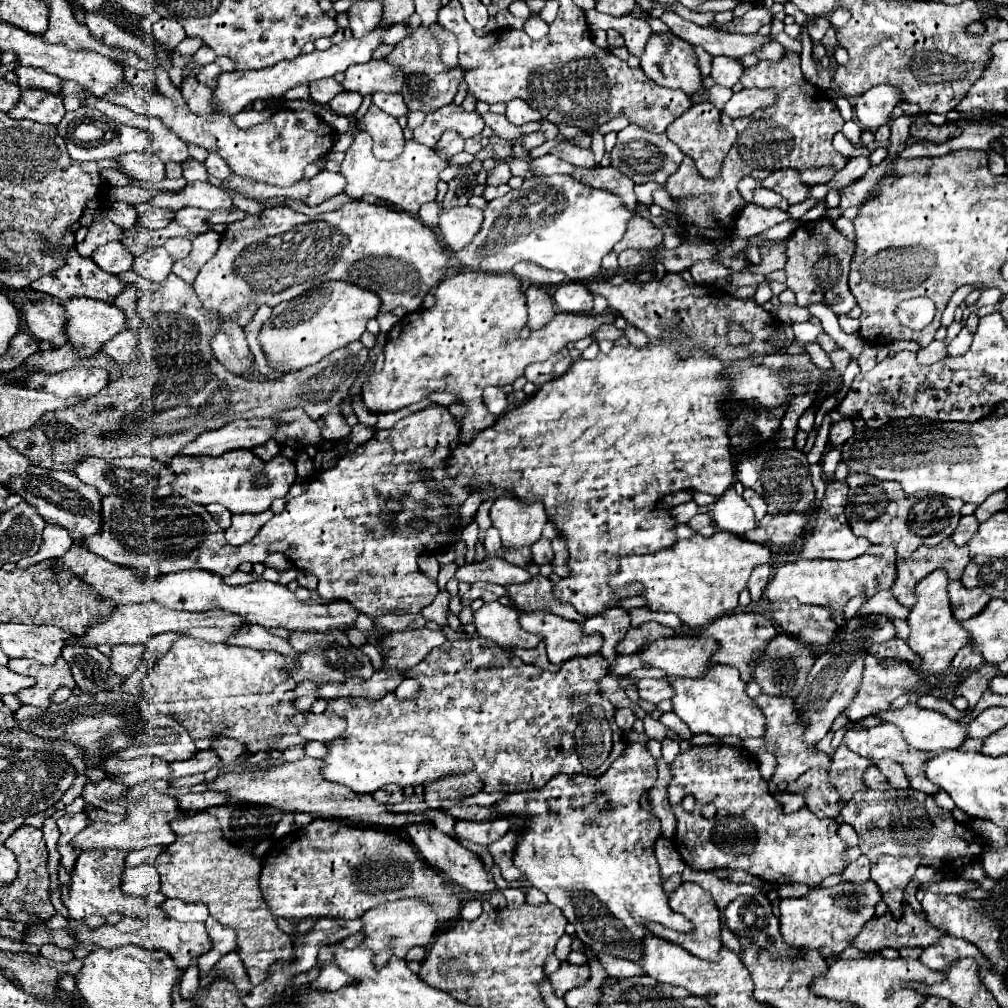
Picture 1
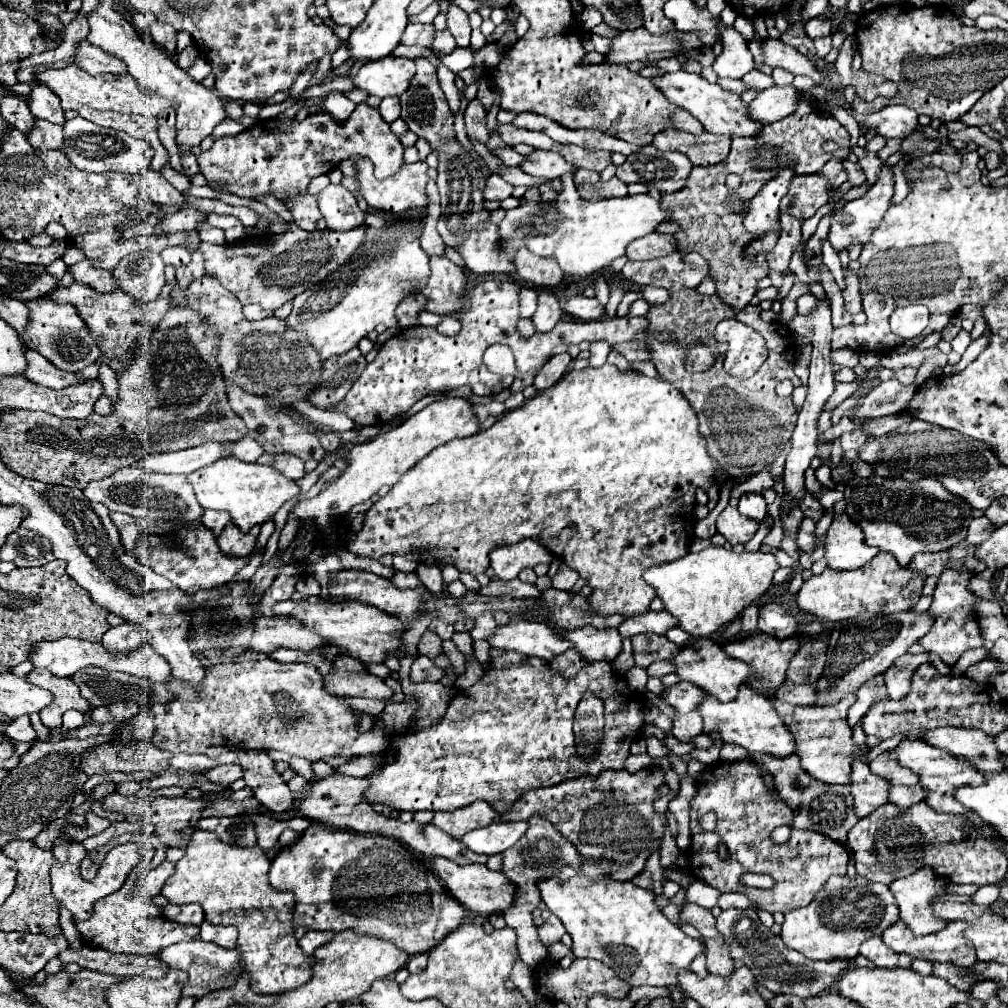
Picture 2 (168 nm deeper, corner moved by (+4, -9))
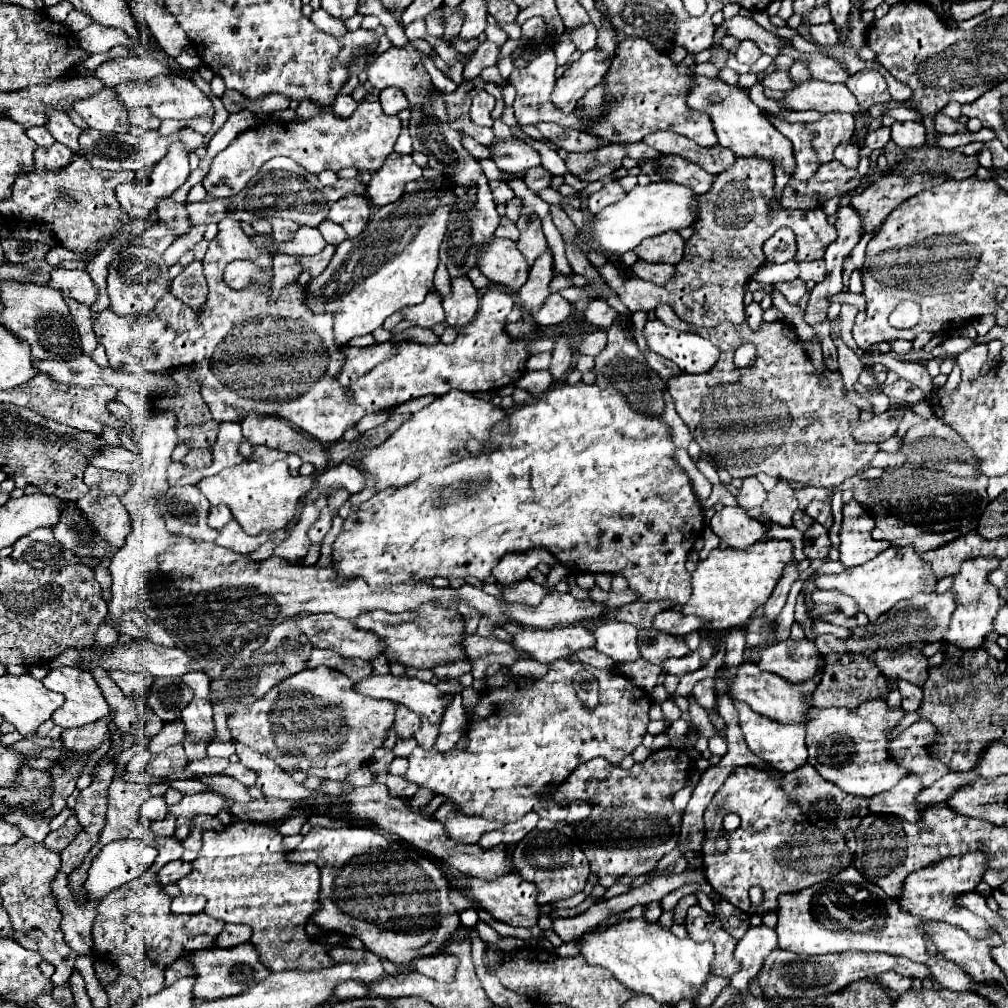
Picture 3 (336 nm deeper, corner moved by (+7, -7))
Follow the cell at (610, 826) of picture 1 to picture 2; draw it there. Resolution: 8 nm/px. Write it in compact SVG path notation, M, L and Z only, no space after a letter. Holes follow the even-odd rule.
M584 861L576 873L572 867L562 869L560 877L538 883L542 901L560 917L572 937L574 957L598 959L618 973L626 983L668 987L676 985L678 973L688 971L690 963L706 951L702 941L688 937L678 925L672 925L654 905L654 893L634 887L630 881L620 883L604 875L608 861Z

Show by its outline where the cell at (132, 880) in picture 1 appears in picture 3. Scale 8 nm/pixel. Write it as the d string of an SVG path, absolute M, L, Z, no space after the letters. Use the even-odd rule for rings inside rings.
M181 859L171 861L171 863L163 865L163 867L157 871L157 885L161 885L161 887L171 885L171 883L175 883L177 879L185 877L185 873L189 873L189 869L191 869L191 865L185 863L185 861L181 861Z

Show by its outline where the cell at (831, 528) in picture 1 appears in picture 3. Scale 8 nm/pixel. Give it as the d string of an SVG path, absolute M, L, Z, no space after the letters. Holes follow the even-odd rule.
M857 501L843 505L843 523L839 529L839 561L845 567L863 565L889 547L887 541L875 541L871 537L871 529L873 517L865 517L865 511L861 505L857 505Z

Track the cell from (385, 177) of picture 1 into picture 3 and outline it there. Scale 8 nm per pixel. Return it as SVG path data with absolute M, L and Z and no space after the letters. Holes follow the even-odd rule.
M391 153L381 165L381 169L373 173L367 185L369 201L377 207L389 205L405 193L405 185L409 181L417 181L419 177L421 167L411 159L411 155Z

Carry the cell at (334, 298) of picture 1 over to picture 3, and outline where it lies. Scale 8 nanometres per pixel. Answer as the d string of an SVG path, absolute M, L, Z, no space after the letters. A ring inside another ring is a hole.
M423 175L417 183L407 185L407 193L401 199L379 207L359 237L339 243L327 269L307 283L307 307L315 313L333 315L333 333L339 347L347 345L355 335L367 335L375 331L391 313L417 305L425 299L425 295L431 291L429 285L433 283L433 273L439 263L439 245L447 231L447 213L453 201L455 199L449 181L443 181L441 187L441 177Z

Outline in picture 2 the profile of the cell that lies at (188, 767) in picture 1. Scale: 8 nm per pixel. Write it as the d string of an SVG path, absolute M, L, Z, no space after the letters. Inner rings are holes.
M222 765L206 771L208 781L218 783L218 785L232 785L236 779L242 777L242 767L240 765Z

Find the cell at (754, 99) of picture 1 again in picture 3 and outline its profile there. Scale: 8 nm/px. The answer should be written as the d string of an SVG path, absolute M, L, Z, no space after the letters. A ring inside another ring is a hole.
M809 79L793 89L785 91L779 99L791 111L805 111L815 109L821 113L843 111L843 113L857 113L859 105L853 93L845 87L845 83L827 83Z

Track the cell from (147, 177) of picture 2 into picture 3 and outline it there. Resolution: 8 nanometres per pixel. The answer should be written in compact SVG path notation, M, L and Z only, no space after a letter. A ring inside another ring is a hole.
M161 197L161 201L157 203L157 209L155 213L159 215L161 221L165 221L167 225L175 227L179 235L187 233L189 231L189 221L187 221L187 211L185 211L185 205L183 203L177 203L173 201L171 197Z

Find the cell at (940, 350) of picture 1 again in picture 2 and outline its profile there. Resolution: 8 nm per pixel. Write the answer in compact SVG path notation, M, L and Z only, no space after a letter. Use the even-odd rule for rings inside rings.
M912 367L900 369L900 371L894 373L894 379L898 383L902 383L902 385L914 385L914 381L916 381L916 369L912 369Z

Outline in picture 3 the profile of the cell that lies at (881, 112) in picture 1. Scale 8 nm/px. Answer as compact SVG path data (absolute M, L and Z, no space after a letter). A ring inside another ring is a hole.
M895 121L891 127L891 139L903 149L923 145L925 143L925 127L915 121L905 121L905 123Z

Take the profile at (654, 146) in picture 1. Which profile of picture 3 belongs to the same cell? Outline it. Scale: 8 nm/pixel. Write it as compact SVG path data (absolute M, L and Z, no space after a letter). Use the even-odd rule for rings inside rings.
M661 155L657 159L645 159L639 161L639 171L647 175L653 183L657 181L673 181L687 185L697 195L705 193L711 187L713 175L705 173L699 165L679 157L679 155Z

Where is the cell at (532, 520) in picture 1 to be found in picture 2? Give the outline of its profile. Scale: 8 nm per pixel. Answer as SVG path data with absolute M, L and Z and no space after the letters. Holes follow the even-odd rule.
M526 539L516 545L498 547L490 553L490 565L498 579L510 581L516 579L524 567L536 567L540 563L552 563L556 557L544 549L540 543Z

